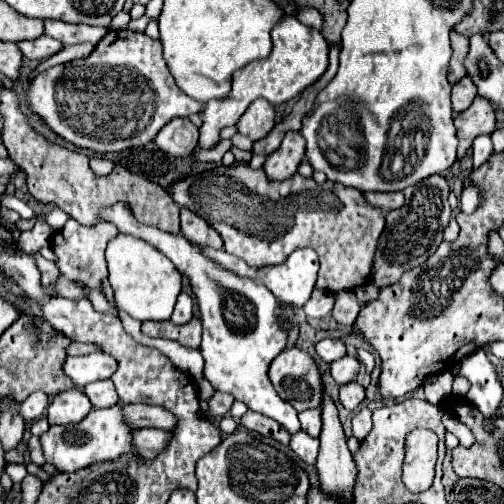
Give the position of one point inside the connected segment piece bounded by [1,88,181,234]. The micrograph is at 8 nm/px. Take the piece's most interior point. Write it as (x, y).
(54, 175)

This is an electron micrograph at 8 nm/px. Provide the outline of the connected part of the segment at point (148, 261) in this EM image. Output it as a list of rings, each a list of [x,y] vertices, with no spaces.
[[[121,232],[107,244],[105,256],[109,264],[109,282],[121,310],[125,310],[139,322],[145,320],[161,322],[171,318],[173,306],[181,292],[181,274],[167,260],[167,256],[151,248],[151,244],[147,244],[145,240]]]

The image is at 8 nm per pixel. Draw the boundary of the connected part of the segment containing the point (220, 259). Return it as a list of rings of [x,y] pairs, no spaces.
[[[199,246],[203,248],[203,254],[211,260],[215,260],[221,268],[227,268],[229,272],[235,272],[237,276],[247,276],[251,280],[261,280],[275,296],[279,302],[283,304],[293,304],[293,306],[305,306],[305,302],[311,298],[311,292],[315,288],[315,280],[317,280],[317,268],[319,268],[319,260],[315,256],[315,252],[311,248],[301,248],[295,250],[281,266],[265,266],[265,268],[251,268],[247,266],[243,260],[227,254],[225,250],[215,250],[211,246]]]

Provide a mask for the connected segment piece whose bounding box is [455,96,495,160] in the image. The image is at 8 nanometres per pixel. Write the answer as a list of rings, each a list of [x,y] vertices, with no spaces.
[[[477,96],[475,102],[471,104],[471,108],[467,108],[465,112],[459,112],[455,116],[455,128],[457,128],[457,136],[459,136],[457,160],[461,160],[479,134],[491,134],[495,130],[493,106],[485,98]]]

